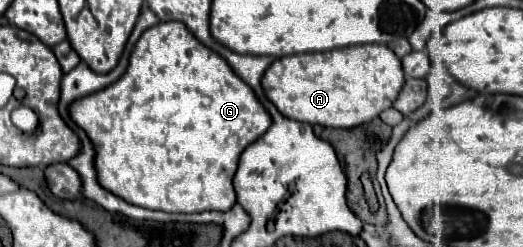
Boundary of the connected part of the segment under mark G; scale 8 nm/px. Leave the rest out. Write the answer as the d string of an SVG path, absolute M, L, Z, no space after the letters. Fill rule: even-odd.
M159 22L145 30L135 44L123 78L107 86L107 90L91 94L91 98L81 98L69 108L69 114L95 144L99 184L135 206L163 212L229 210L237 202L233 176L239 156L271 126L271 116L251 86L219 54L199 44L183 22Z

